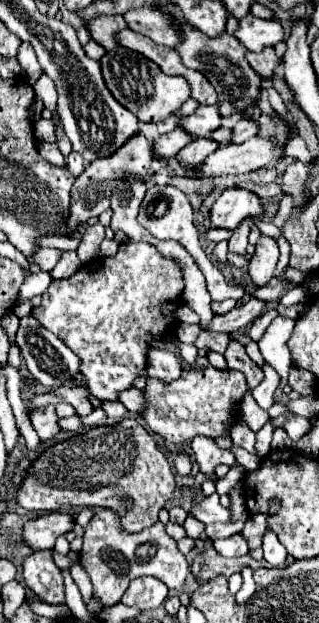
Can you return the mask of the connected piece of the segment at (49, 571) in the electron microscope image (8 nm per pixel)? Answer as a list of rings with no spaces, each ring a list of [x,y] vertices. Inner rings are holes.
[[[36,551],[24,559],[24,583],[40,601],[64,605],[64,581],[60,569],[52,561],[52,551]]]

